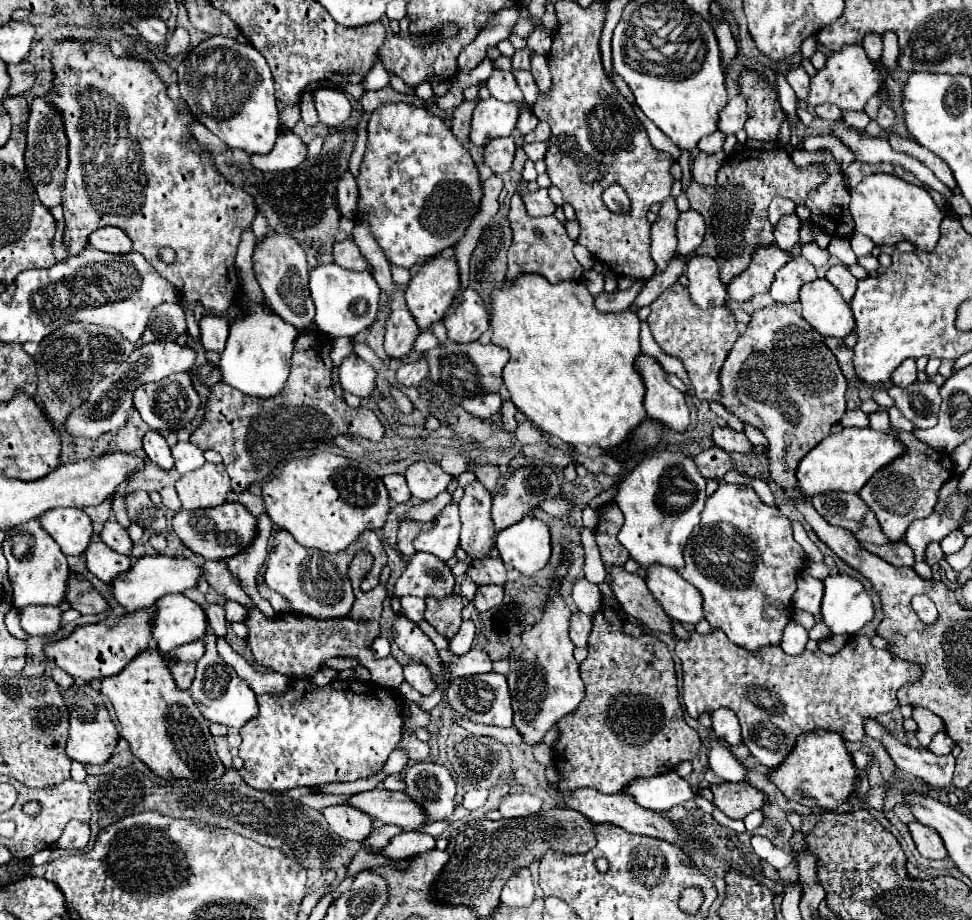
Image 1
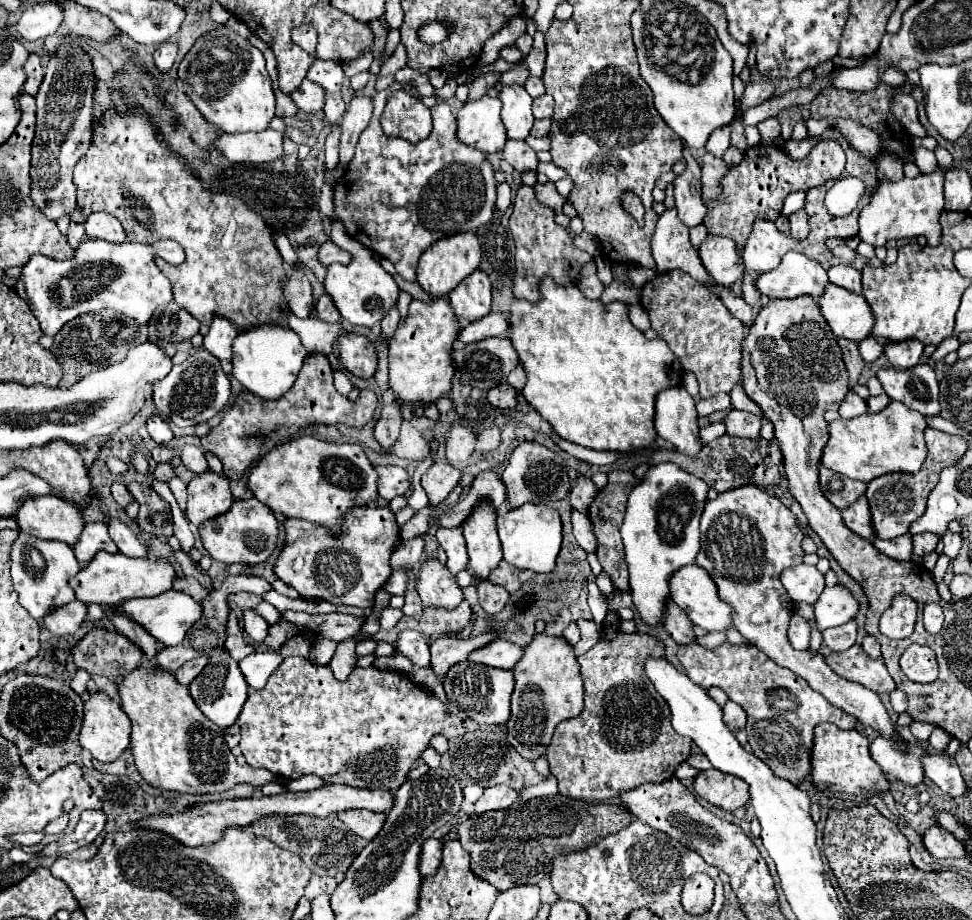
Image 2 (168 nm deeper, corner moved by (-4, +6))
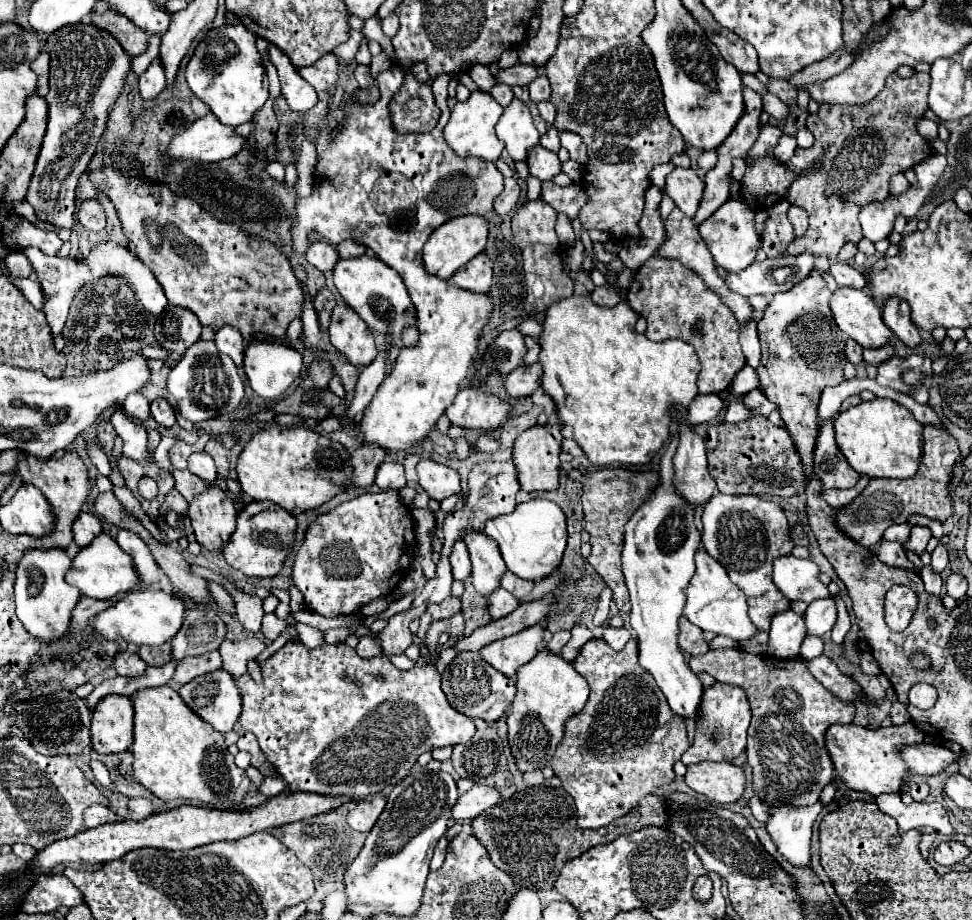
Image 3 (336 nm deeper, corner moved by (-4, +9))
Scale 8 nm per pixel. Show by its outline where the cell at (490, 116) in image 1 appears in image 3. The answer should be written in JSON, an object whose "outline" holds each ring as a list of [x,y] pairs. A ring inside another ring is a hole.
{"outline":[[[474,91],[468,101],[456,103],[456,107],[452,109],[450,121],[444,127],[444,139],[458,157],[478,157],[484,161],[496,161],[504,147],[494,133],[494,125],[498,123],[502,113],[504,109],[496,103],[496,99],[490,93]]]}

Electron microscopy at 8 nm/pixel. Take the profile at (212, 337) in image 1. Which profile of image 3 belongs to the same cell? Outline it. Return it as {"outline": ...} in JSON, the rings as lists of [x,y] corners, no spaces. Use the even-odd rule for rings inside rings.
{"outline":[[[222,327],[222,331],[216,333],[214,343],[216,343],[216,347],[218,347],[224,355],[228,355],[238,367],[242,367],[246,343],[244,343],[244,337],[240,335],[238,329],[234,329],[234,327]]]}

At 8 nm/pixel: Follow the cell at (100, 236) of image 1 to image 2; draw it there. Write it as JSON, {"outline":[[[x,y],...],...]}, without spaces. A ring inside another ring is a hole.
{"outline":[[[96,212],[96,214],[90,214],[88,220],[86,220],[86,234],[88,238],[98,238],[98,240],[106,240],[106,242],[126,242],[126,232],[122,228],[122,224],[106,214],[106,212]]]}

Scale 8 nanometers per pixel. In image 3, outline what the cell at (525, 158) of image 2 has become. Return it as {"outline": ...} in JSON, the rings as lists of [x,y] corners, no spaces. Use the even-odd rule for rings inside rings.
{"outline":[[[542,145],[530,151],[528,167],[530,167],[530,173],[540,181],[550,181],[558,173],[562,173],[562,161],[558,159],[558,155],[552,151],[546,151]]]}

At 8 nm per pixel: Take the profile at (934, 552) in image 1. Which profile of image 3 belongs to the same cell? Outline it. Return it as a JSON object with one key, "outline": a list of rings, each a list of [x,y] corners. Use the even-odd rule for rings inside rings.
{"outline":[[[912,527],[910,537],[908,537],[908,541],[904,543],[904,549],[912,551],[912,553],[916,553],[916,555],[922,555],[922,553],[926,551],[926,545],[928,545],[930,537],[932,537],[932,533],[930,533],[928,527]]]}

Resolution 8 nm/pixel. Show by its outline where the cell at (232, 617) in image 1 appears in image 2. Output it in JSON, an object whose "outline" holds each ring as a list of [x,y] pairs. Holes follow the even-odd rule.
{"outline":[[[260,602],[254,610],[258,610],[258,614],[260,614],[268,624],[276,624],[278,618],[280,618],[280,612],[278,612],[272,604],[268,604],[268,602]]]}

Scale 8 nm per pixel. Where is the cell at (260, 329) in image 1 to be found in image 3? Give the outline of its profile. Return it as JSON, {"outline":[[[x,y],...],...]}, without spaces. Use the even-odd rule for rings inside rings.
{"outline":[[[250,343],[246,347],[244,371],[250,387],[262,399],[278,399],[298,379],[302,355],[282,343]]]}

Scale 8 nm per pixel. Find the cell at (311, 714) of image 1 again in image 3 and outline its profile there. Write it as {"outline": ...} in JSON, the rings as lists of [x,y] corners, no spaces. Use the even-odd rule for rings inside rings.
{"outline":[[[288,641],[260,665],[260,671],[262,683],[256,683],[250,673],[238,679],[238,689],[244,699],[240,725],[256,735],[262,753],[286,781],[288,789],[284,793],[306,791],[366,799],[388,785],[400,783],[422,753],[436,747],[468,743],[476,731],[474,721],[454,711],[446,701],[434,663],[400,671],[386,657],[360,659],[356,651],[344,643],[306,649],[300,641]]]}

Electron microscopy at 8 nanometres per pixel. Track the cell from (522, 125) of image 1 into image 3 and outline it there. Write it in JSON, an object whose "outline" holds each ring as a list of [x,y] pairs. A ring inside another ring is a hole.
{"outline":[[[542,101],[542,103],[538,103],[538,111],[540,111],[540,115],[542,115],[542,119],[546,121],[546,123],[554,123],[554,117],[556,117],[556,109],[554,109],[554,105],[550,103],[550,101]]]}

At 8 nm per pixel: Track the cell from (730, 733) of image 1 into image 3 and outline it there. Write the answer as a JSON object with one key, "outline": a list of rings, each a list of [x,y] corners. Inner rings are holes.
{"outline":[[[716,681],[712,687],[706,687],[696,713],[696,735],[690,749],[682,755],[684,765],[700,761],[734,761],[746,747],[746,729],[750,725],[750,705],[744,689],[728,683]]]}

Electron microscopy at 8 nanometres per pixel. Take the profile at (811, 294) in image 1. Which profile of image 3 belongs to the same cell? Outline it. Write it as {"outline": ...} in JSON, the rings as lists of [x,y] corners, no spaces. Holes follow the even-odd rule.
{"outline":[[[840,287],[830,299],[830,307],[836,325],[858,341],[860,347],[878,349],[894,337],[882,321],[882,309],[878,309],[874,297],[864,289]]]}

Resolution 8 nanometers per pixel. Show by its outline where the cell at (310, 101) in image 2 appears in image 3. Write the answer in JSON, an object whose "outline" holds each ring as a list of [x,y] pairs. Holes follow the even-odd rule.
{"outline":[[[270,45],[270,61],[278,67],[282,95],[284,95],[288,107],[294,109],[294,111],[298,111],[298,113],[310,111],[316,105],[316,101],[318,101],[318,95],[316,95],[314,87],[310,87],[296,73],[294,65],[290,63],[290,59],[276,45]]]}

